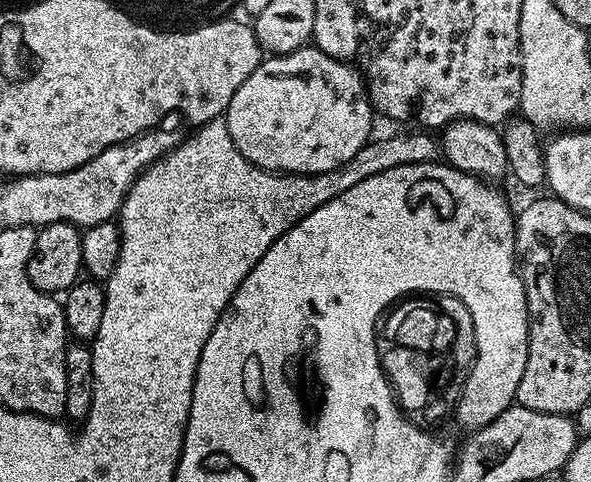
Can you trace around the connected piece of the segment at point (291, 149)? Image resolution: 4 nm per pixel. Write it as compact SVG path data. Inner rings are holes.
M307 45L287 55L263 58L262 62L258 64L258 68L248 77L248 81L244 81L244 85L240 85L240 89L236 89L224 118L228 125L228 133L232 133L232 141L236 141L236 149L240 149L240 153L244 153L244 157L248 157L248 161L252 161L252 165L263 167L265 171L313 177L320 173L328 173L348 161L352 161L352 157L356 157L356 153L360 153L360 149L372 138L370 130L374 127L376 112L374 104L370 101L370 92L366 90L366 80L362 78L362 72L357 67L344 63L336 57L328 57L317 47Z

